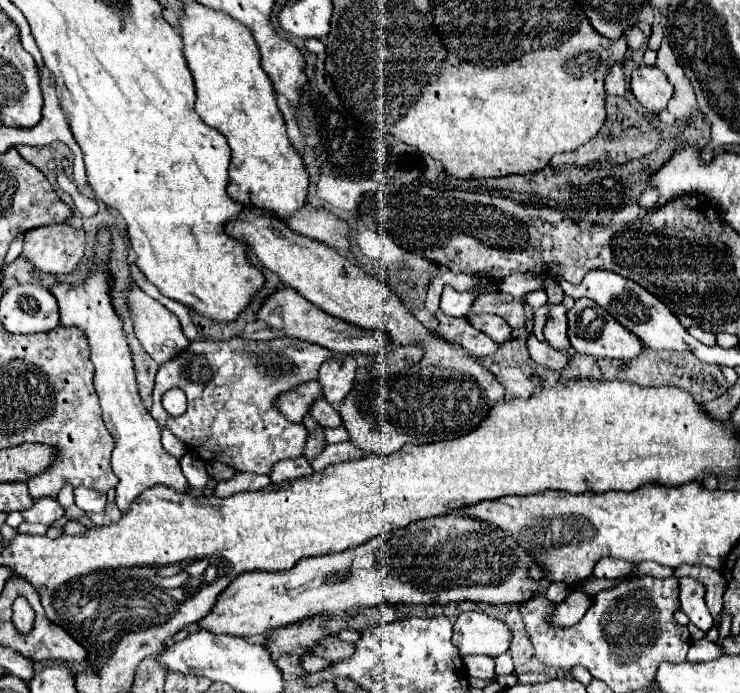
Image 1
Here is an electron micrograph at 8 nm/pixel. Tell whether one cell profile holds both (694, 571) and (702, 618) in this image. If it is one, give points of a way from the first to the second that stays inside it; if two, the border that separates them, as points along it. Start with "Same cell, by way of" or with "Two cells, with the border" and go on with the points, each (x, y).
Two cells, with the border (679, 579), (689, 576), (694, 578), (694, 580), (699, 580), (704, 585), (704, 600), (706, 606), (708, 607), (708, 610), (712, 613), (713, 617)

